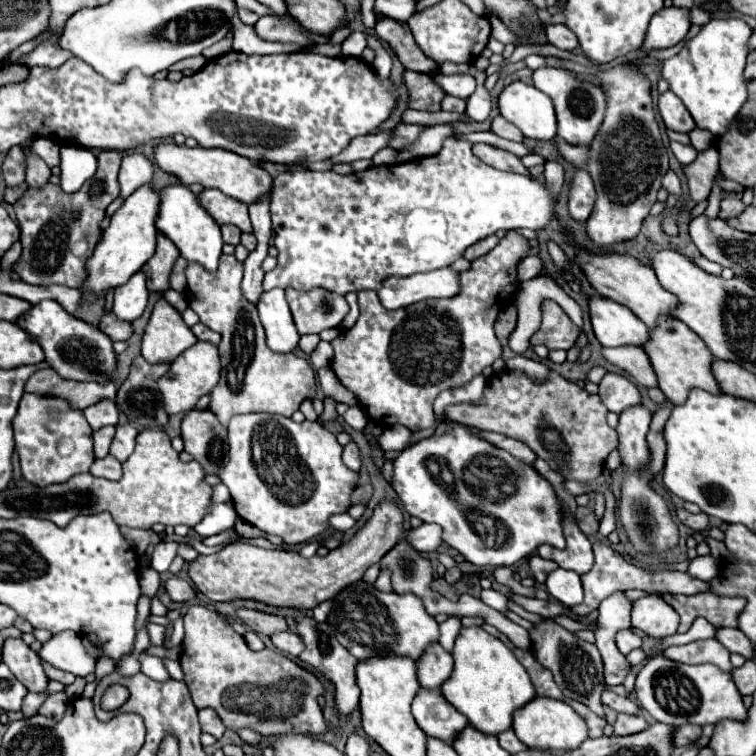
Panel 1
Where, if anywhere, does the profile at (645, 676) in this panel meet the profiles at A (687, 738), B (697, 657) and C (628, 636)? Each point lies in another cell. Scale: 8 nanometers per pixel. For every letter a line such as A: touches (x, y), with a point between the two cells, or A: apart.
A: touches (689, 723)
B: touches (695, 664)
C: apart

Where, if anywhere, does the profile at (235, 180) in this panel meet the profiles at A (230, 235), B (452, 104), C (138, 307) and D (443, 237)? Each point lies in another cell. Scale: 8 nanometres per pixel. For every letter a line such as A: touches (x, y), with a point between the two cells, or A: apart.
A: apart
B: apart
C: apart
D: touches (272, 186)

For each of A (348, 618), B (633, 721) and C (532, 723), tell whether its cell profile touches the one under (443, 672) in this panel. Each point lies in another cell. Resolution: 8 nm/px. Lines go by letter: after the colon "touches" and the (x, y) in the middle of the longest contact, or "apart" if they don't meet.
A: touches (424, 650)
B: apart
C: apart

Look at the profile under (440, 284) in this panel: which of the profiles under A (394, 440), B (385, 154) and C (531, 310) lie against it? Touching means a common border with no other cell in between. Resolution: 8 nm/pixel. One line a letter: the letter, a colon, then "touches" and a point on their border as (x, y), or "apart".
A: apart
B: apart
C: apart

